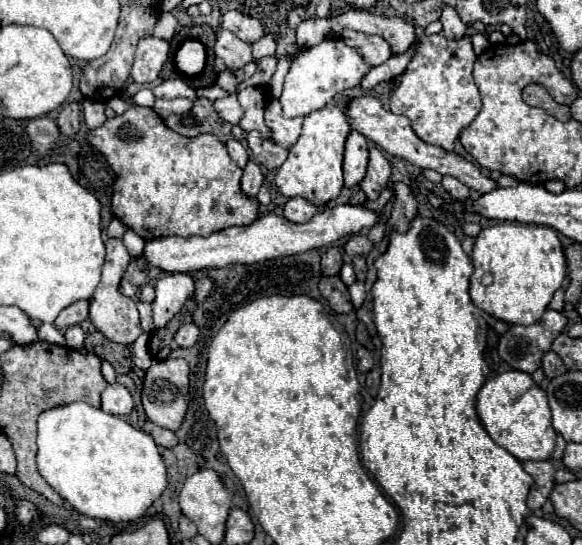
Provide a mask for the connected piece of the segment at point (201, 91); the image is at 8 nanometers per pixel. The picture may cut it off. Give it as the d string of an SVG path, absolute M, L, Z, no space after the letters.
M217 85L196 89L197 98L207 98L212 102L216 99L226 97L227 95L228 93L222 90Z

